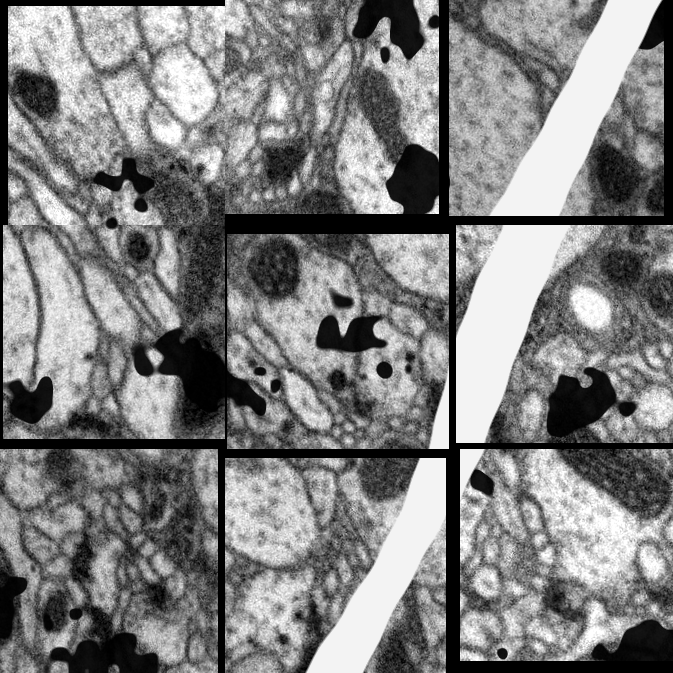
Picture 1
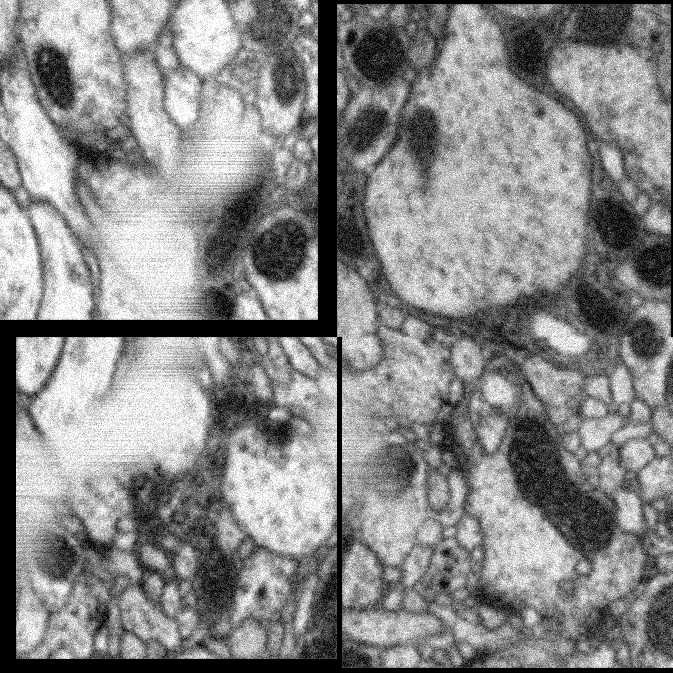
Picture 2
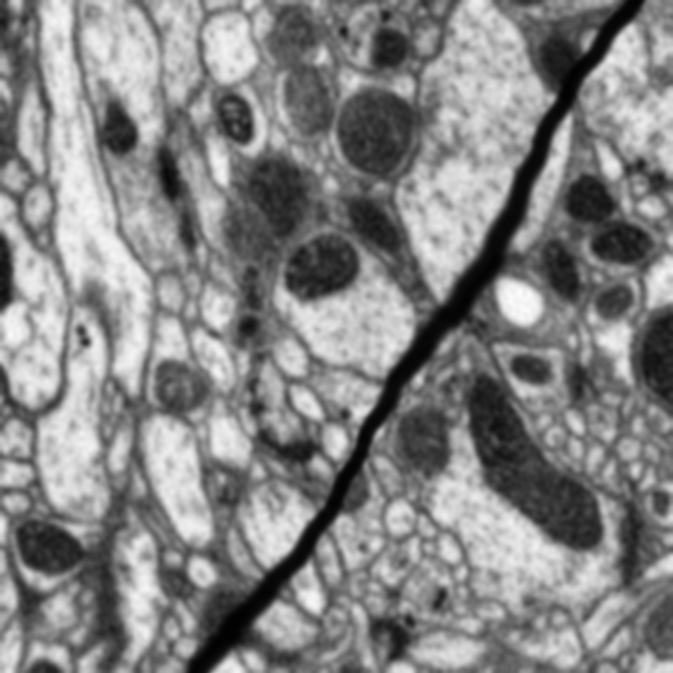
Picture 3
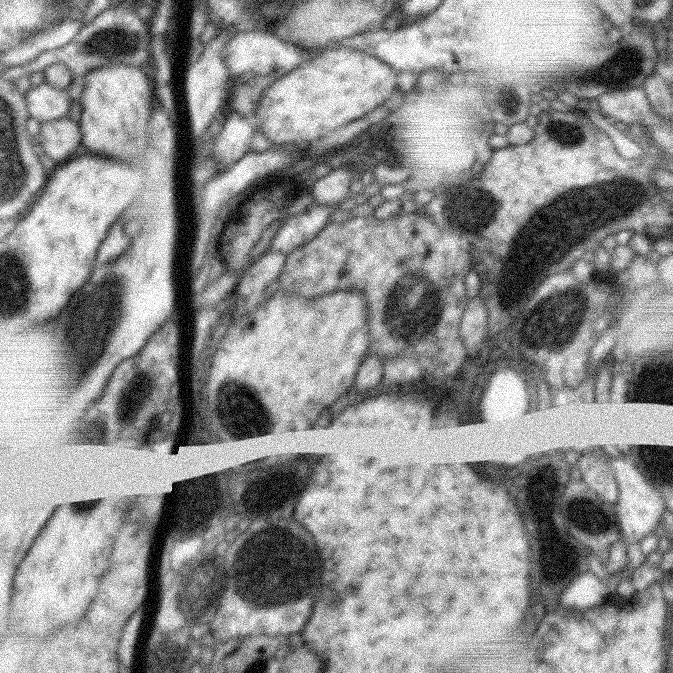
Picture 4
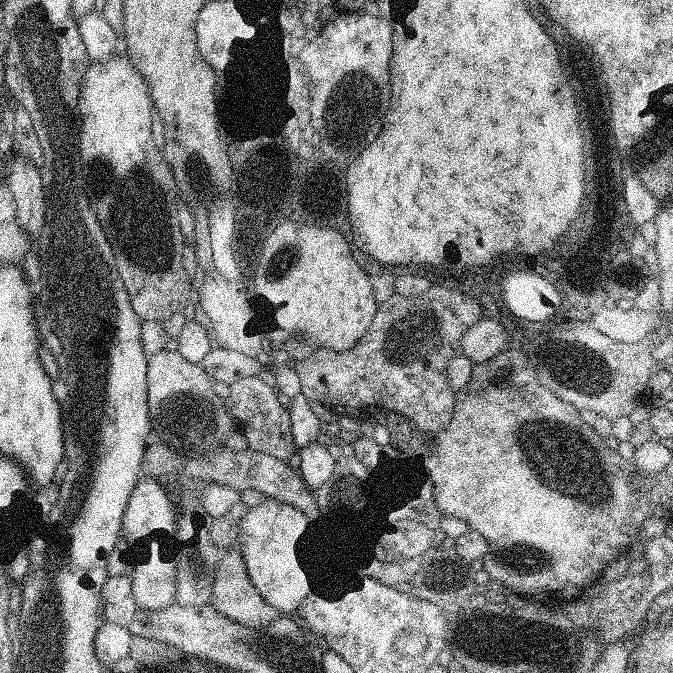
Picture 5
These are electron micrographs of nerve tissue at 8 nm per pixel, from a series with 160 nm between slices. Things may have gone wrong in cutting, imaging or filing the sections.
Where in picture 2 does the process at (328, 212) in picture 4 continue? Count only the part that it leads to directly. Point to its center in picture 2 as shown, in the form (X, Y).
(300, 357)

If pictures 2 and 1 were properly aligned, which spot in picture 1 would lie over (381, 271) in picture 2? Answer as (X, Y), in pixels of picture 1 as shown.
(359, 249)

